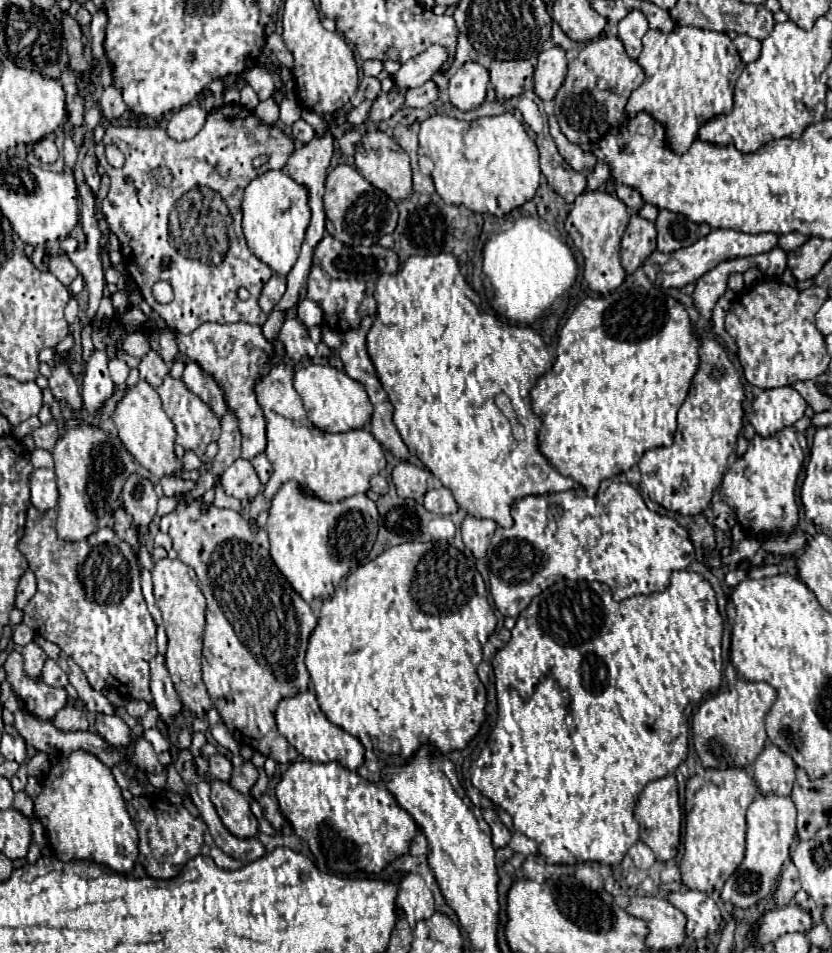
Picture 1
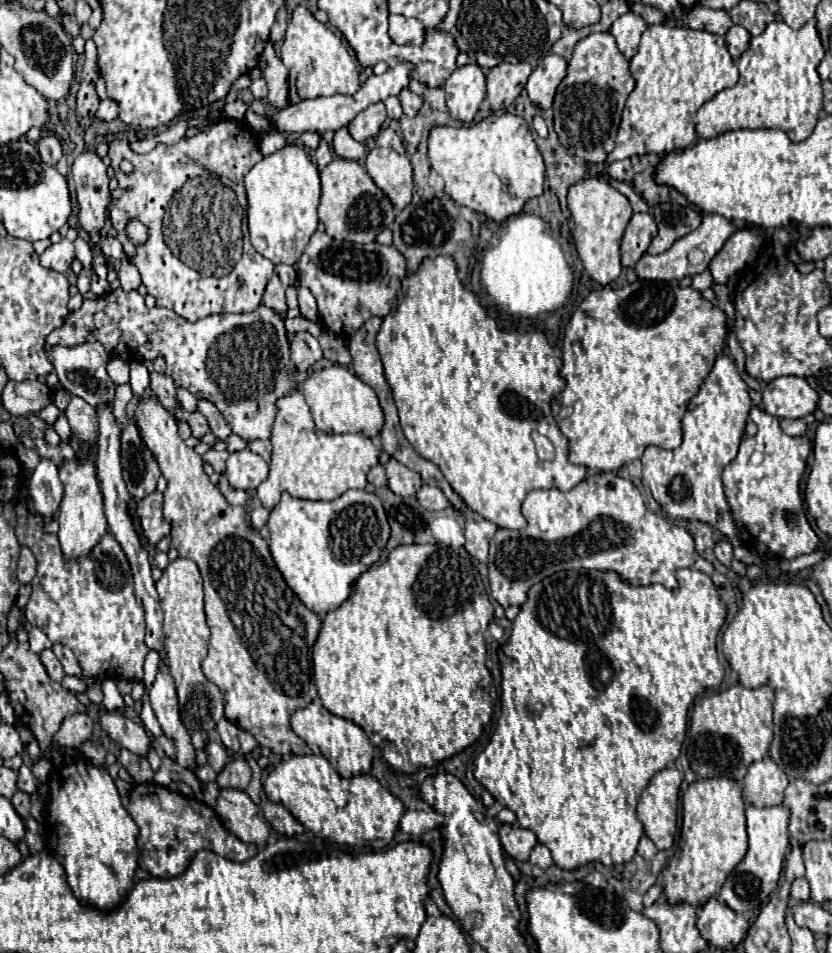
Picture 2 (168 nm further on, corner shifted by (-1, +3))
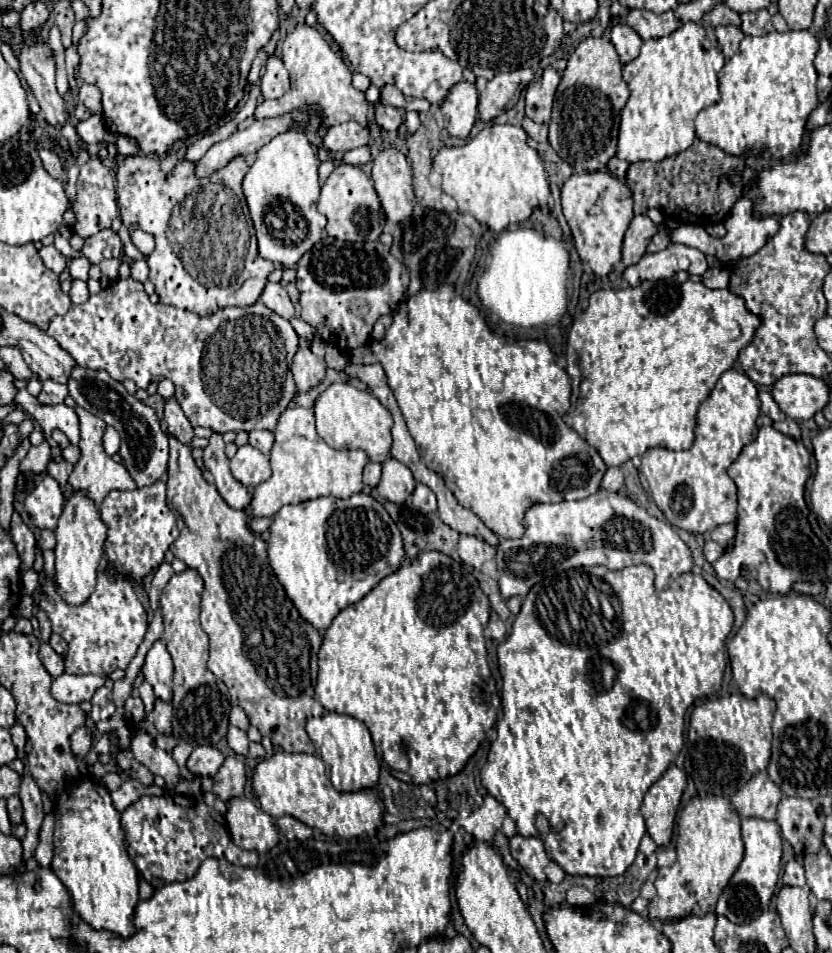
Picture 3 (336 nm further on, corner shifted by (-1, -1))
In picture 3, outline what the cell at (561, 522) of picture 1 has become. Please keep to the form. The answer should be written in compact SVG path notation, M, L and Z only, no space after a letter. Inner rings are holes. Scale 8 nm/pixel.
M606 489L596 491L594 495L586 497L584 501L560 501L560 503L534 503L526 511L526 533L520 539L504 539L496 547L496 565L498 565L498 589L504 601L510 597L528 595L532 585L536 585L544 575L556 575L568 569L581 569L601 565L618 571L628 565L650 565L655 573L655 587L657 591L666 591L672 581L688 573L692 567L692 555L688 545L680 539L680 535L666 523L658 521L656 517L648 515L644 507L640 507L634 499L622 493L612 493ZM628 529L632 529L634 539L626 537Z

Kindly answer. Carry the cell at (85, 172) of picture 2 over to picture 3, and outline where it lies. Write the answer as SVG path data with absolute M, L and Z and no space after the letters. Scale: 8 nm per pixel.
M92 157L86 165L80 169L80 177L76 181L76 199L74 199L74 233L88 239L96 235L102 229L108 229L112 219L118 217L118 205L116 205L116 189L114 189L114 175L108 167L102 165L98 157Z

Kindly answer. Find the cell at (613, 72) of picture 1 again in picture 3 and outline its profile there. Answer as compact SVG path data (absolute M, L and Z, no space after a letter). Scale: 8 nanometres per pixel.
M608 37L584 39L568 59L568 67L556 91L550 123L552 149L576 171L606 171L606 163L616 153L620 111L630 97L622 79L622 63Z

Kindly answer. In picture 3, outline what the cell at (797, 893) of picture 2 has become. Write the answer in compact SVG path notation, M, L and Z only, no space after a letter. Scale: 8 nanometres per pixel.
M794 859L786 863L784 867L784 875L782 875L784 885L788 887L804 887L806 885L806 877L804 877L804 867L798 865Z

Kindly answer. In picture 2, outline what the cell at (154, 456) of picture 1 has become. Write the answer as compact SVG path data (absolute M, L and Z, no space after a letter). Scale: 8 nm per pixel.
M156 397L140 401L134 421L140 427L140 435L146 447L156 455L160 471L168 481L168 487L163 493L163 515L164 519L172 523L170 547L178 549L180 557L192 559L198 565L204 579L204 611L212 635L208 655L202 661L202 671L222 691L226 701L224 709L226 719L250 731L262 747L270 747L272 753L278 753L284 759L292 755L312 753L304 739L300 739L292 731L290 717L296 709L300 709L300 705L308 705L312 701L310 647L316 643L320 631L320 617L300 603L300 599L288 589L274 561L264 559L260 551L254 547L256 533L246 519L246 509L234 507L224 499L218 487L204 473L202 457L194 449L186 447L186 443L178 435L178 425L174 417L164 407L160 407Z

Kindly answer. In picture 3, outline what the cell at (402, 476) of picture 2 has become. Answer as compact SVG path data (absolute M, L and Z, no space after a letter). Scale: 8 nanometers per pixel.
M388 459L382 465L382 479L378 483L378 493L394 503L404 503L416 487L416 481L406 465L396 459Z

